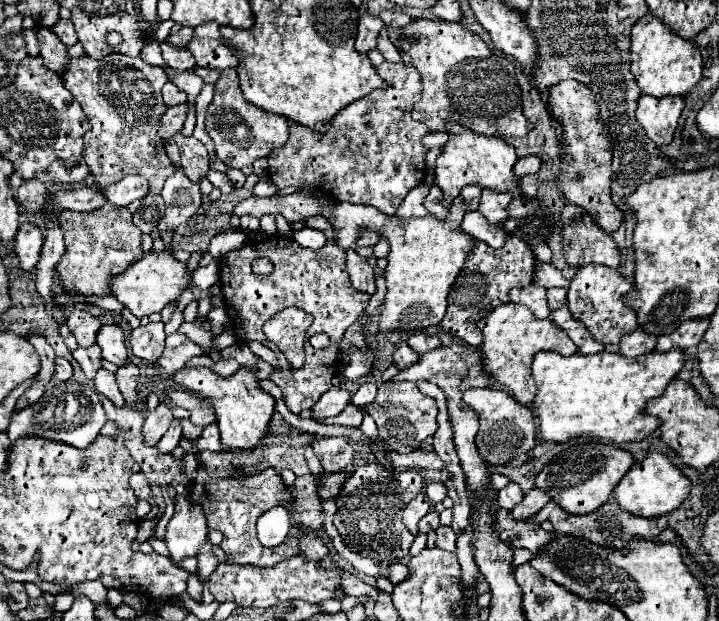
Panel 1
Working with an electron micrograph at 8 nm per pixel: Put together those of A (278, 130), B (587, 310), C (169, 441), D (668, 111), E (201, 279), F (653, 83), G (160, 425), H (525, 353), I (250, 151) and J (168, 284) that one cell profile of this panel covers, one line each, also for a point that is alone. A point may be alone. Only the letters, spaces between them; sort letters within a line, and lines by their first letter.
A I
B
C
D
E
F
G
H
J

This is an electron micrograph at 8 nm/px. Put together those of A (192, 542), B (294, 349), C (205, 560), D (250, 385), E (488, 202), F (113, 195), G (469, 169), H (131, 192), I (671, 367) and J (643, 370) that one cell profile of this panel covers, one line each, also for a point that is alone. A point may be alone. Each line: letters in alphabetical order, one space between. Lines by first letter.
A
B
C
D
E
F H
G
I J

